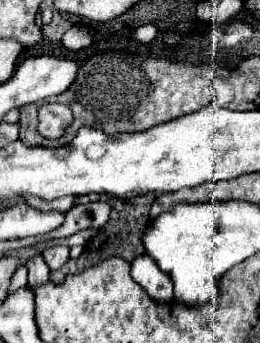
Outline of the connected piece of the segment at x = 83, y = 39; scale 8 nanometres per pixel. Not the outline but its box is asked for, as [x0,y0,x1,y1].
[62,26,92,50]

